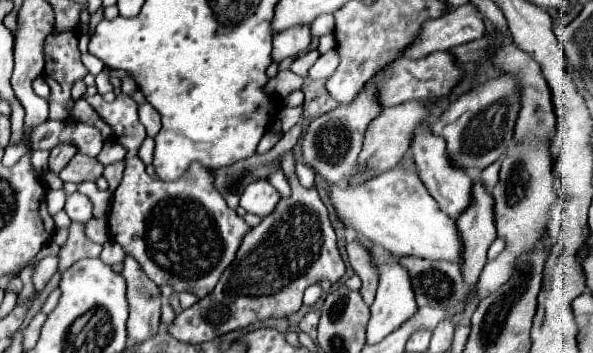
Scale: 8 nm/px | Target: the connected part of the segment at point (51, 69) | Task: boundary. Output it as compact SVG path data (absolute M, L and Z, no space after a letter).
M71 28L65 32L51 32L45 38L45 68L43 78L51 88L49 94L49 118L65 120L69 116L67 102L71 100L71 86L87 74L77 48L79 34Z

